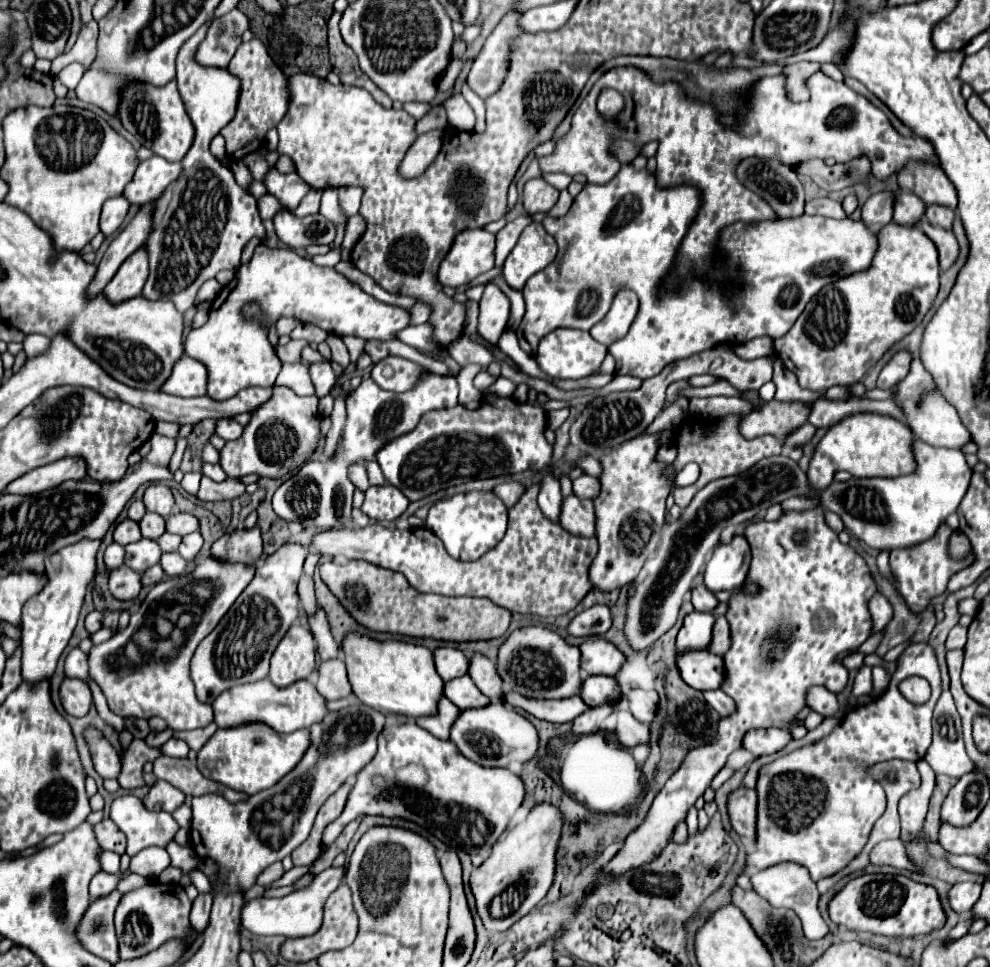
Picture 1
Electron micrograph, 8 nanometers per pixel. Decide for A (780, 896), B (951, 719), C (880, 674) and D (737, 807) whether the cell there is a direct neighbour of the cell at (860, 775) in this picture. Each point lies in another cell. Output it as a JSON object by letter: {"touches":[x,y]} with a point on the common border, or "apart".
{"A":{"touches":[788,861]},"B":{"touches":[932,724]},"C":{"touches":[888,685]},"D":{"touches":[757,815]}}

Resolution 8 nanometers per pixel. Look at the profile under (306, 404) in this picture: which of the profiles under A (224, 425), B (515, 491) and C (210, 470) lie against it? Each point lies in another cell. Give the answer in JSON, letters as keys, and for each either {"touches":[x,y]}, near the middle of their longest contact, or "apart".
{"A":{"touches":[237,436]},"B":"apart","C":{"touches":[223,470]}}

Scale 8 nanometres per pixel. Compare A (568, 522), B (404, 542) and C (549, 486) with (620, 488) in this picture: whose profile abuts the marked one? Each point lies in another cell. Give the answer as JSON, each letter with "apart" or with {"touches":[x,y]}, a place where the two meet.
{"A":{"touches":[595,518]},"B":{"touches":[591,563]},"C":"apart"}

